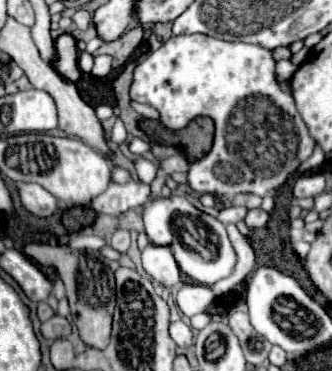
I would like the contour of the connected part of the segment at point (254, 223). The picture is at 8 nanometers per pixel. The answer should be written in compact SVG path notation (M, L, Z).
M257 208L257 210L249 210L247 212L247 216L245 216L245 224L247 224L247 228L263 228L265 224L267 224L267 220L269 220L269 214L267 212L263 212L261 208Z

